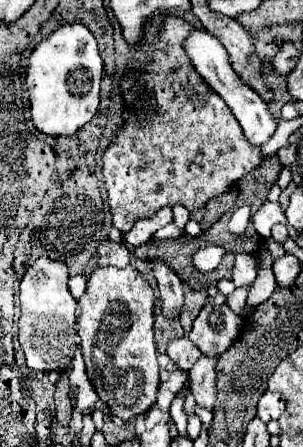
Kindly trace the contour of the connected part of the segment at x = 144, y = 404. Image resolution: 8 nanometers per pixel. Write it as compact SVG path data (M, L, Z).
M131 265L129 267L123 267L123 269L117 269L117 267L97 267L93 269L93 273L89 275L87 279L87 289L83 293L83 297L79 299L79 307L81 307L81 315L77 319L77 333L81 337L81 351L83 351L83 359L85 359L85 365L87 365L87 375L99 395L99 399L109 407L111 415L123 419L123 421L131 421L135 419L137 415L145 415L157 401L157 391L159 391L159 363L157 363L157 347L155 347L155 339L153 339L153 307L155 307L155 299L153 299L153 291L149 287L149 283L145 281L145 277L135 271Z

